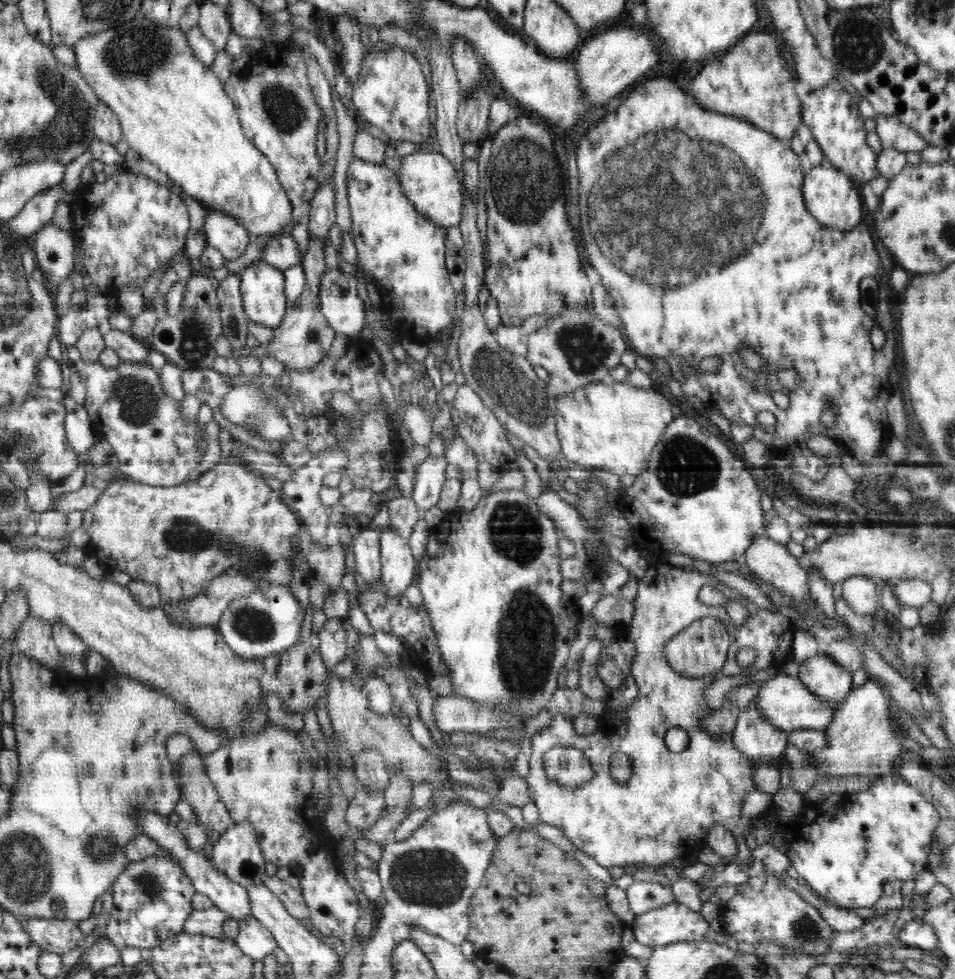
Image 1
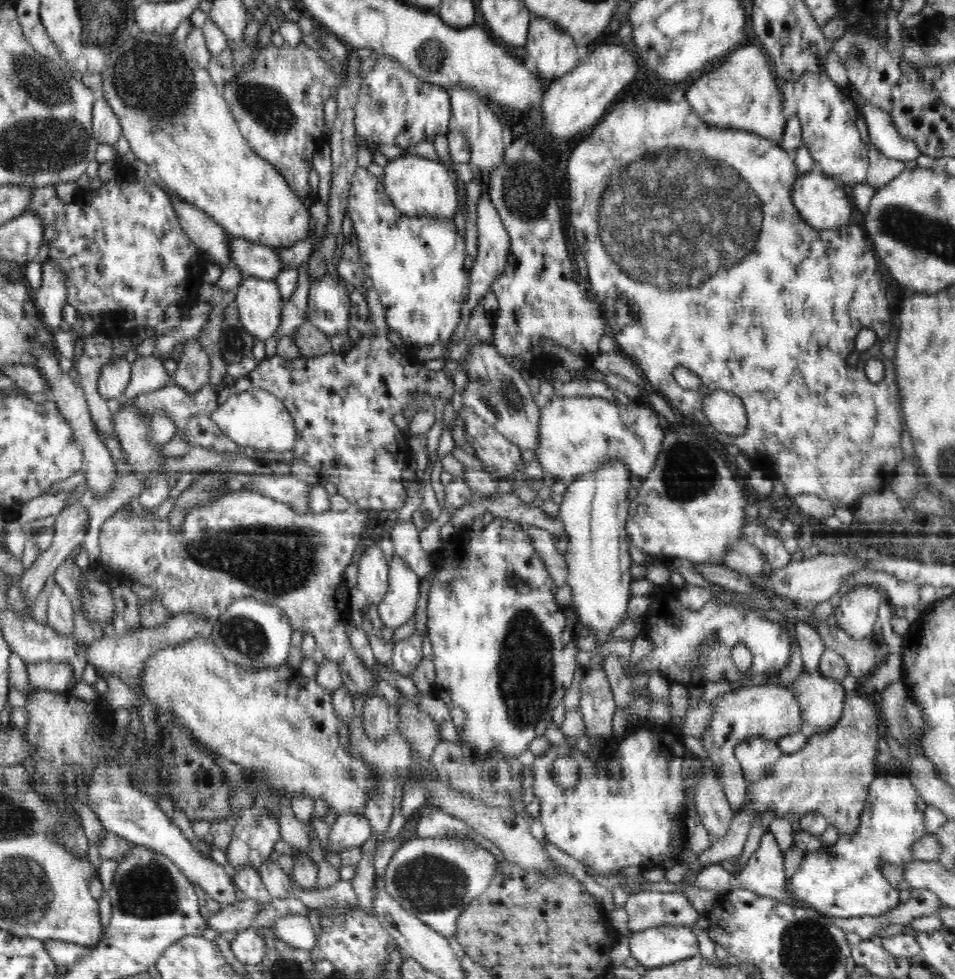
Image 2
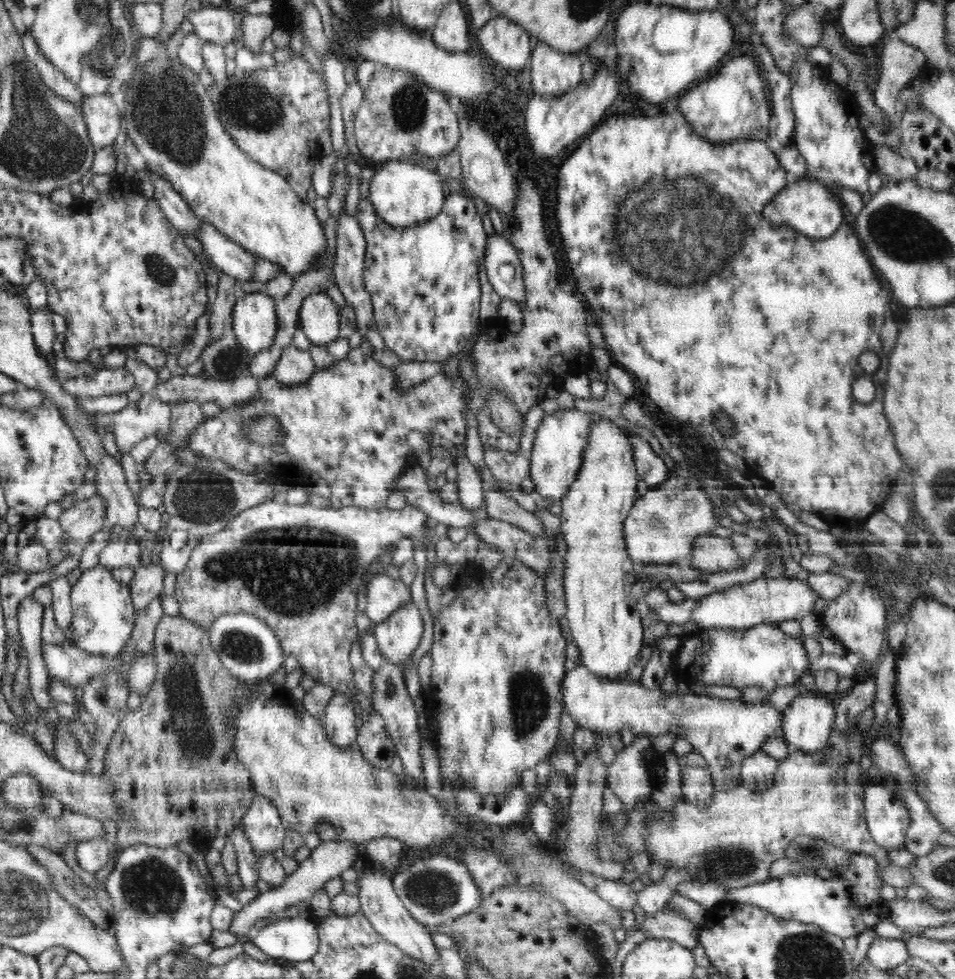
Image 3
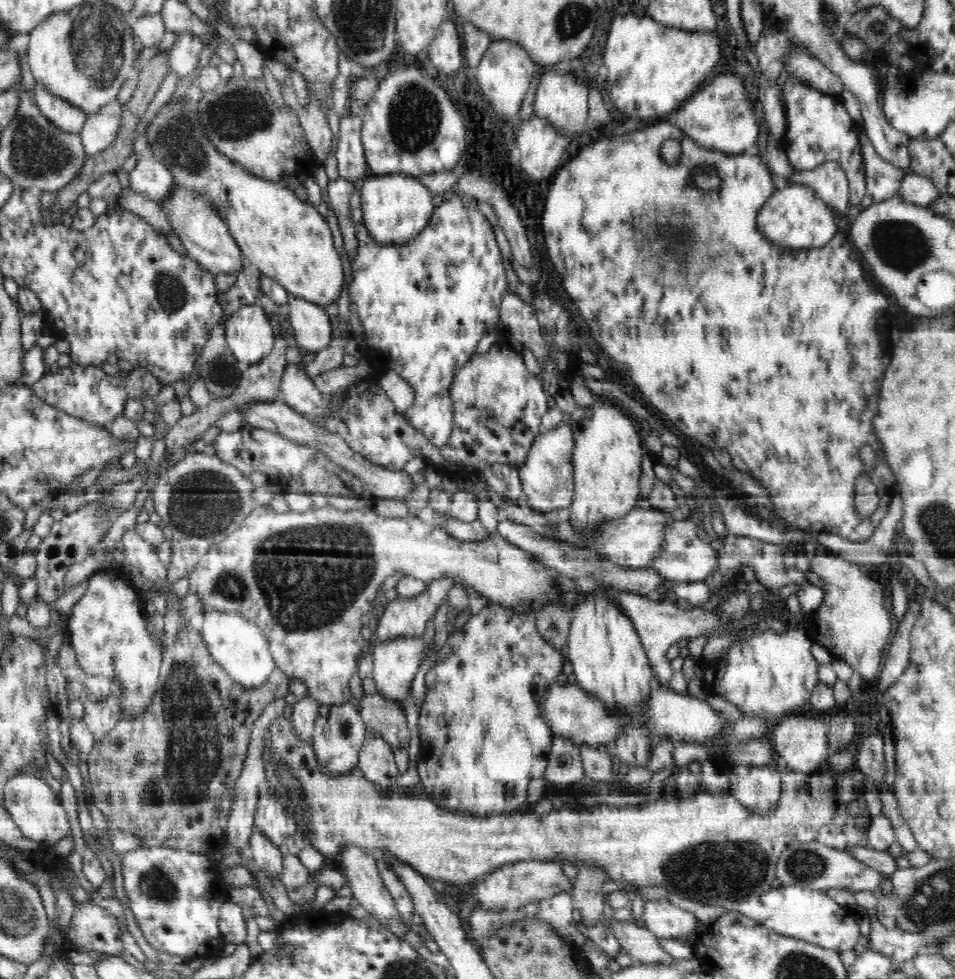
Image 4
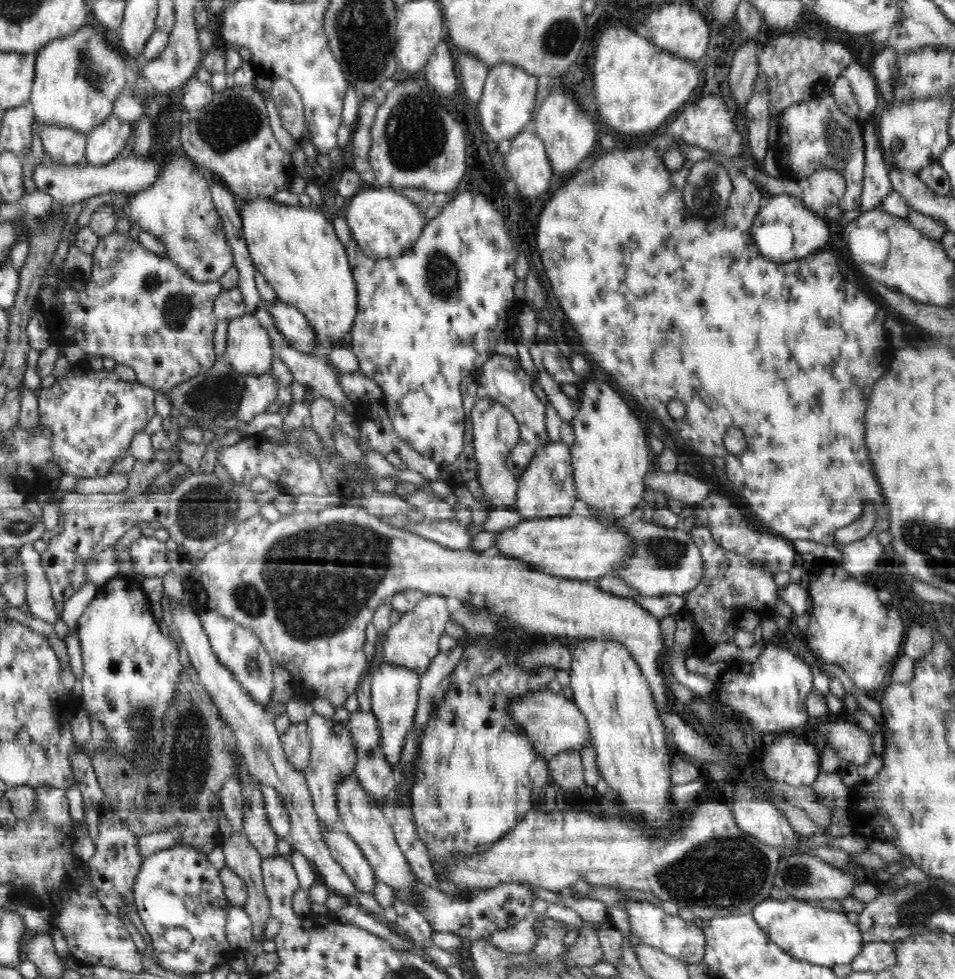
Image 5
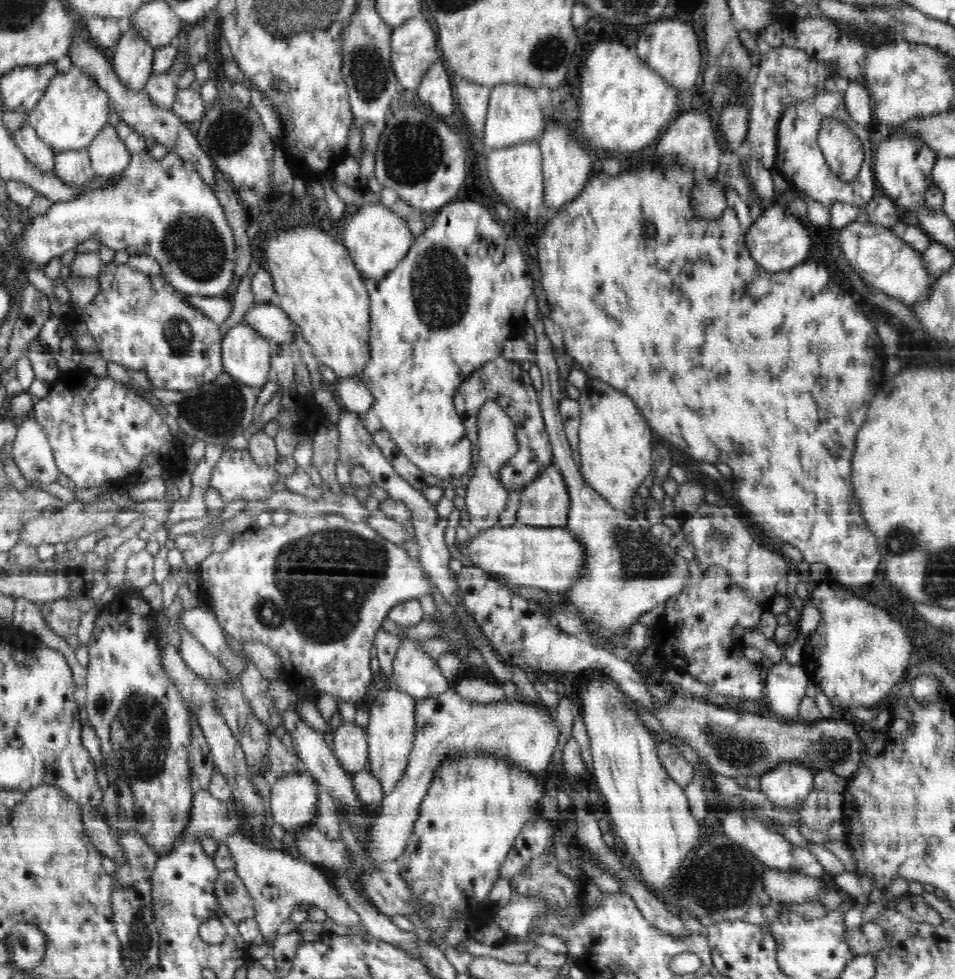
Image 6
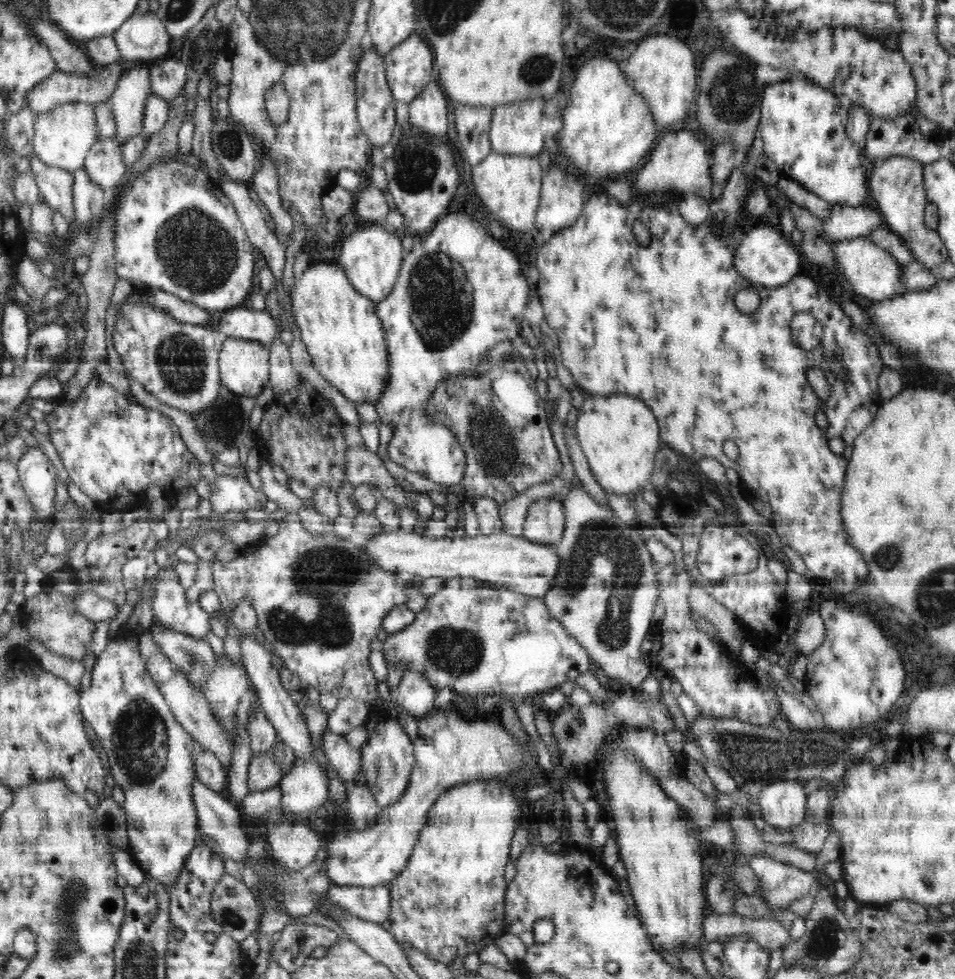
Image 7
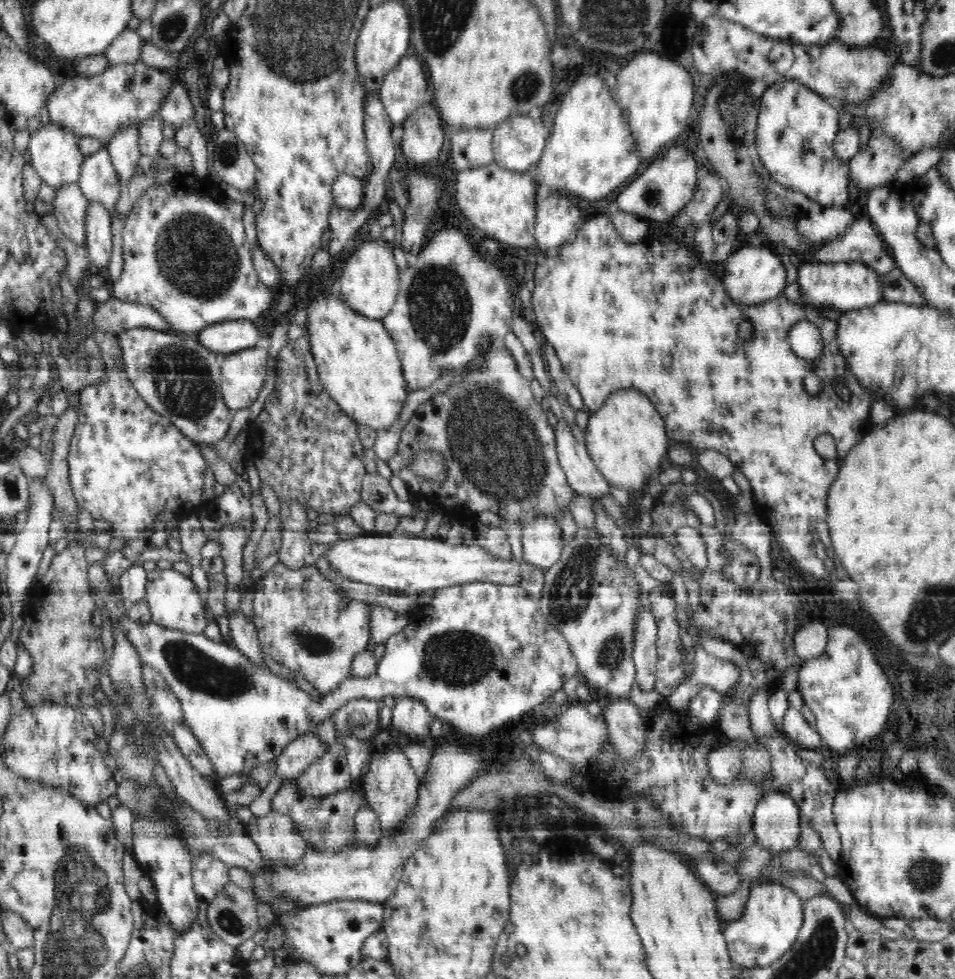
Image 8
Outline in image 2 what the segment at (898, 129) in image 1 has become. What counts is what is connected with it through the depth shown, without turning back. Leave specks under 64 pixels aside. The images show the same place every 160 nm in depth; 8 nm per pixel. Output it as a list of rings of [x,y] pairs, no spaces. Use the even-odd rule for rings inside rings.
[[[864,99],[855,103],[866,121],[872,145],[880,153],[890,159],[904,162],[917,159],[921,155],[918,145],[898,132],[891,116],[885,110],[868,104]]]

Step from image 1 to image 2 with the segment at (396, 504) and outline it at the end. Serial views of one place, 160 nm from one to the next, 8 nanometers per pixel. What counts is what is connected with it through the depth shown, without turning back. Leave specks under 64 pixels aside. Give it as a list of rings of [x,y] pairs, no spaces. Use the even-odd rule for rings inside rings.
[[[412,519],[402,522],[397,520],[389,533],[395,547],[395,555],[401,558],[407,568],[412,569],[418,577],[423,578],[430,574],[433,563],[431,558],[422,549],[418,528]]]

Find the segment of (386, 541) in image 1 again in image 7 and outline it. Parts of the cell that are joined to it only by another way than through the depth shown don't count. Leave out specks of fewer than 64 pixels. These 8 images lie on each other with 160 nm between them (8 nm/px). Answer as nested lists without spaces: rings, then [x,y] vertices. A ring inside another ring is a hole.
[[[382,716],[368,740],[361,746],[363,782],[372,791],[380,808],[394,804],[406,790],[415,763],[413,742],[402,728],[398,718]]]

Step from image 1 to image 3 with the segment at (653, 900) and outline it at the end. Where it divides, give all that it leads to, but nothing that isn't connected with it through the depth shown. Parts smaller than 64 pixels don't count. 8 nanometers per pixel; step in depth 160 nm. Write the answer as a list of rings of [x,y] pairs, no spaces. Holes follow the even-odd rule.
[[[662,908],[656,914],[644,914],[642,930],[640,932],[648,934],[654,939],[668,939],[693,950],[699,942],[699,927],[695,926],[685,916],[679,916],[671,912],[669,908]]]

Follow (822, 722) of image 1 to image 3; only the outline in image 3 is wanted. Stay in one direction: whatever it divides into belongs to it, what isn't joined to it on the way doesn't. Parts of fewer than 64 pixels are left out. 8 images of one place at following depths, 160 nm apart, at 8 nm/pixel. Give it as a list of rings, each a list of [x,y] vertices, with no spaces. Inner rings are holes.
[[[582,662],[569,667],[564,680],[562,681],[564,696],[564,708],[568,715],[576,721],[577,726],[588,727],[594,734],[602,734],[607,737],[612,732],[618,732],[628,728],[634,734],[658,736],[673,732],[676,738],[686,738],[693,748],[707,761],[709,773],[713,777],[712,784],[717,790],[730,790],[739,787],[742,783],[740,778],[742,761],[751,754],[754,754],[760,746],[776,732],[781,733],[782,714],[770,705],[767,699],[756,704],[743,702],[739,699],[719,699],[708,695],[696,695],[691,691],[687,694],[664,694],[660,689],[646,690],[640,682],[610,681],[598,677]]]

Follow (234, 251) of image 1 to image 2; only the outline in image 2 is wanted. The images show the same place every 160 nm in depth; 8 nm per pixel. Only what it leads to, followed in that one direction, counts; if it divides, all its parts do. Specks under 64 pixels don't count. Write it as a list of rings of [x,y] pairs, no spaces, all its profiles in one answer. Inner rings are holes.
[[[173,189],[168,190],[172,207],[188,238],[194,241],[200,250],[207,251],[221,267],[228,267],[231,264],[228,245],[228,240],[232,237],[230,233],[201,208],[182,200],[177,193],[174,196],[173,193]]]

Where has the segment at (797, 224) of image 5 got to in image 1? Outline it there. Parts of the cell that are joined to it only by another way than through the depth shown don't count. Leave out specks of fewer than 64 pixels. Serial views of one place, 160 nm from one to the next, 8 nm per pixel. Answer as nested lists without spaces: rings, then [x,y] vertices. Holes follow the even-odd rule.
[[[832,164],[807,168],[802,184],[802,194],[808,211],[824,226],[846,230],[856,226],[859,220],[862,220],[862,195],[858,194],[850,177]]]

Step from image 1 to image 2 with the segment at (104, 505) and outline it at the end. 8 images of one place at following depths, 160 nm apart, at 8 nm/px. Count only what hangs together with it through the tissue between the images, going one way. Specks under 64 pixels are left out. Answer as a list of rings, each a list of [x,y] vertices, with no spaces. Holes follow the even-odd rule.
[[[234,487],[234,490],[229,493],[224,493],[211,501],[200,503],[197,507],[194,507],[191,511],[188,511],[181,522],[181,532],[176,531],[170,523],[170,519],[158,518],[154,510],[143,509],[141,518],[134,512],[134,510],[128,509],[126,505],[122,505],[117,511],[112,513],[110,518],[104,520],[101,524],[99,532],[99,546],[100,546],[100,564],[103,566],[109,566],[113,571],[124,572],[127,579],[133,578],[138,584],[151,588],[154,592],[156,600],[162,603],[166,609],[171,613],[179,613],[182,611],[188,611],[188,613],[200,613],[204,619],[215,622],[215,620],[227,609],[227,606],[236,599],[244,597],[252,597],[262,602],[270,603],[272,605],[278,605],[282,609],[282,613],[290,619],[290,625],[292,625],[292,632],[294,630],[301,630],[303,634],[311,631],[314,635],[316,646],[320,648],[323,656],[338,662],[340,665],[340,671],[342,671],[342,686],[346,686],[348,691],[355,696],[368,693],[370,688],[376,686],[378,677],[372,675],[370,669],[362,663],[362,659],[358,657],[358,654],[352,647],[352,642],[346,634],[346,624],[348,624],[350,618],[350,589],[343,579],[344,569],[351,564],[354,557],[354,552],[358,548],[358,544],[363,541],[362,530],[366,528],[366,522],[368,522],[368,513],[360,511],[360,509],[352,510],[348,508],[346,511],[332,511],[326,510],[326,512],[314,513],[311,510],[309,512],[296,512],[289,504],[272,499],[269,496],[264,496],[262,493],[251,492],[251,490],[240,490],[239,487]]]

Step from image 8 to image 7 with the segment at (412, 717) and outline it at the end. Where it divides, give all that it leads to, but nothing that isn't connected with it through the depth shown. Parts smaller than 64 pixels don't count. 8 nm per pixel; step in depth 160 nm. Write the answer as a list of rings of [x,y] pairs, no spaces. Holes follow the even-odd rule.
[[[416,669],[406,671],[395,690],[397,702],[412,716],[432,713],[436,708],[436,694],[439,692],[422,673]]]

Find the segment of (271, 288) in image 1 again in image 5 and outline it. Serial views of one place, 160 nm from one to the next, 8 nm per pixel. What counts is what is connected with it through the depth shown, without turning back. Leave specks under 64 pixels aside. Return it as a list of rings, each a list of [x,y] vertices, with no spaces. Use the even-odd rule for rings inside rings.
[[[248,313],[229,321],[226,354],[232,368],[246,376],[264,374],[275,359],[268,331]]]

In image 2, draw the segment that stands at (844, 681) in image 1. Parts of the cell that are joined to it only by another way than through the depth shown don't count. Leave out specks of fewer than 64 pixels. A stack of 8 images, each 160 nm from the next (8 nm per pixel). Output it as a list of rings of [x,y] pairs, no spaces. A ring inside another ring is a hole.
[[[804,670],[793,684],[791,690],[794,695],[796,695],[798,703],[800,703],[802,719],[804,719],[804,723],[813,726],[815,734],[827,731],[840,720],[843,713],[845,698],[849,695],[844,690],[841,681],[830,679],[830,677],[820,674],[820,672],[809,673]]]

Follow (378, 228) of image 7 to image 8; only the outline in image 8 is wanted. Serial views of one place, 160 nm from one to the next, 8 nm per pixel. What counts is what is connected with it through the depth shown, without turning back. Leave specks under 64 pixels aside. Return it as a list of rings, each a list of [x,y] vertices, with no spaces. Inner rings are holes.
[[[364,241],[347,258],[338,282],[334,284],[334,294],[350,305],[352,311],[362,313],[370,319],[382,320],[394,306],[399,291],[399,266],[392,249],[380,241]]]

